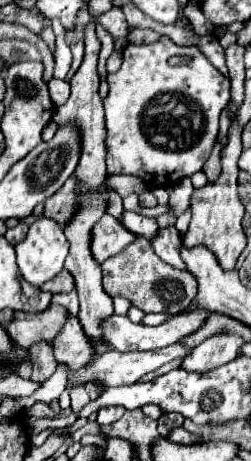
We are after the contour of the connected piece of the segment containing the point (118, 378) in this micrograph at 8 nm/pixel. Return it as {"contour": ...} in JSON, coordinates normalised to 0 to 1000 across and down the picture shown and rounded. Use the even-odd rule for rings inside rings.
{"contour":[[[673,748],[657,757],[625,757],[625,761],[586,761],[586,766],[554,766],[554,761],[522,761],[522,766],[474,766],[474,761],[426,761],[402,774],[378,774],[371,783],[355,783],[347,792],[331,792],[323,800],[283,800],[267,796],[267,839],[243,855],[231,870],[247,889],[279,883],[283,848],[307,835],[347,835],[355,818],[402,818],[402,826],[418,826],[418,839],[474,839],[474,835],[530,835],[538,826],[554,826],[570,813],[633,800],[641,792],[689,783],[697,774],[737,774],[745,766],[761,766],[753,757],[737,757],[729,748]]]}

